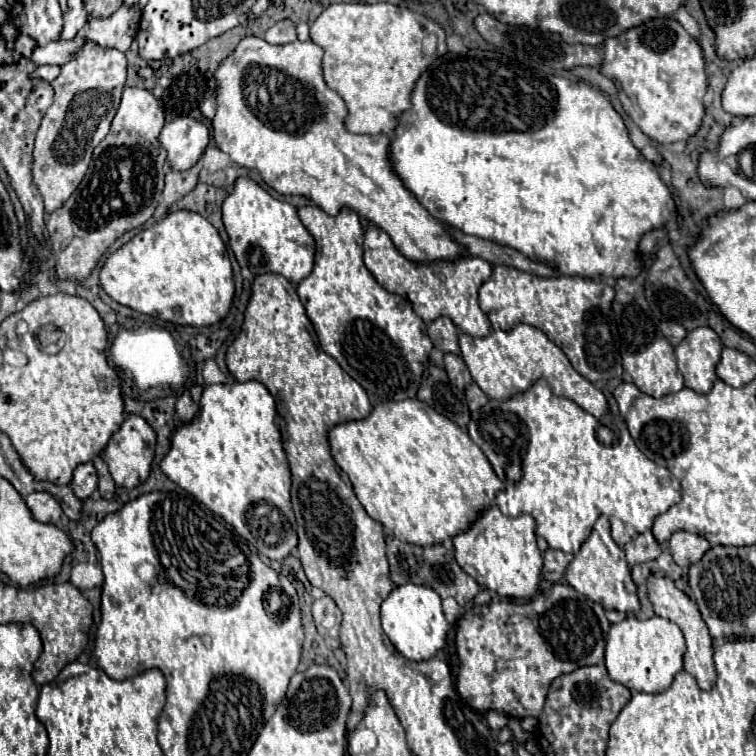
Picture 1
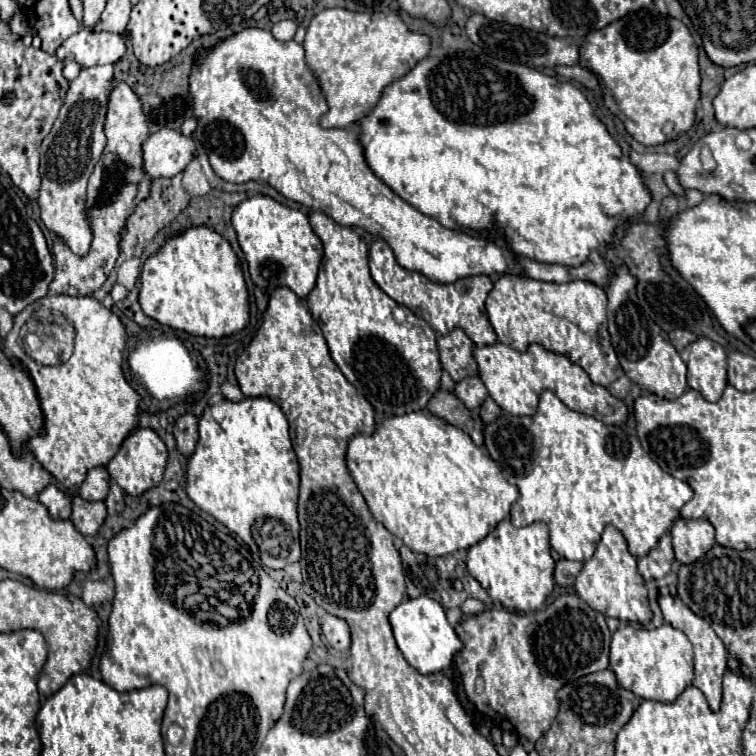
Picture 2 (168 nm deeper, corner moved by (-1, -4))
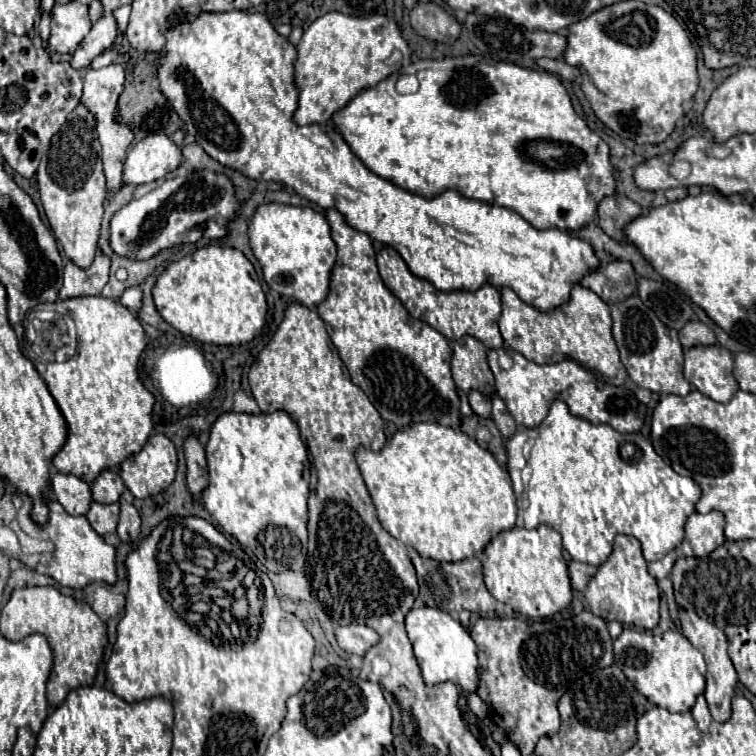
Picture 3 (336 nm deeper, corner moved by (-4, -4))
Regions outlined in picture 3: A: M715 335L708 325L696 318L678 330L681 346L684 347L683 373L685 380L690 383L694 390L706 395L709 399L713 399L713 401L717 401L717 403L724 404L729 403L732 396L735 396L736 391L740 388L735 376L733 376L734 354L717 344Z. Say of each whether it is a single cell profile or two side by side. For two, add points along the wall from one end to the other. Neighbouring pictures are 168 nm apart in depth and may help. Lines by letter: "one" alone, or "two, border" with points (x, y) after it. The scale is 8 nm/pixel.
A: two, border (716, 344), (695, 345), (684, 350)

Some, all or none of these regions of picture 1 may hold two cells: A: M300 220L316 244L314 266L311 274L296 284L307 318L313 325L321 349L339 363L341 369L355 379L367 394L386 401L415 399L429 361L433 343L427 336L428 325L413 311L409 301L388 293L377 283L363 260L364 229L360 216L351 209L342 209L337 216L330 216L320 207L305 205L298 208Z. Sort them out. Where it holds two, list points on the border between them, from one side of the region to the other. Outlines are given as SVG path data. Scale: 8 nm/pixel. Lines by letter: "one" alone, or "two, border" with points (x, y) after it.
A: one

